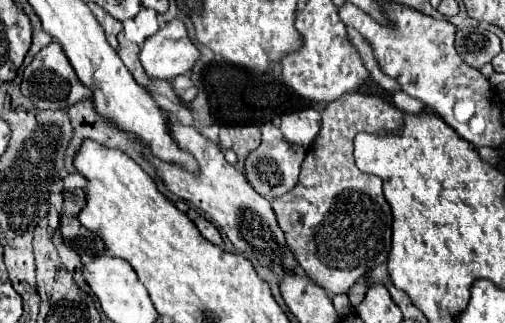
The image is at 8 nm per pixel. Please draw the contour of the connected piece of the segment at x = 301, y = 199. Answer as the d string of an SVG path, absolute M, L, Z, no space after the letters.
M347 93L347 97L333 101L323 109L321 131L313 141L313 145L307 149L307 157L301 165L299 185L291 193L273 199L273 211L277 215L279 227L285 233L287 245L297 255L297 261L305 269L309 279L329 293L347 293L349 287L359 277L363 277L367 271L375 269L387 259L387 253L391 249L391 209L383 197L381 179L357 169L353 157L353 139L361 131L367 129L391 131L399 129L401 123L403 123L401 109L375 95Z

